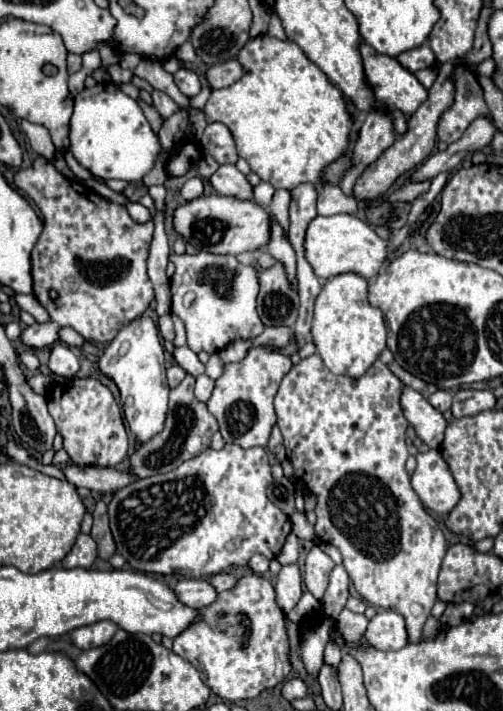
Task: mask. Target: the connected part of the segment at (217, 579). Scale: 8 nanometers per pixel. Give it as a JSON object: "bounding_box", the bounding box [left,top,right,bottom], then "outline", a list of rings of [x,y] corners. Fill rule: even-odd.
{"bounding_box":[207,573,235,593],"outline":[[[219,573],[219,575],[213,575],[213,577],[209,577],[207,579],[213,587],[215,587],[215,591],[217,593],[221,593],[221,591],[225,591],[225,589],[231,589],[233,585],[235,585],[235,577],[233,575],[229,575],[229,573]]]}

